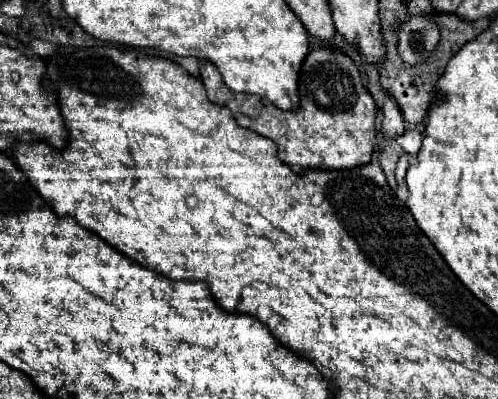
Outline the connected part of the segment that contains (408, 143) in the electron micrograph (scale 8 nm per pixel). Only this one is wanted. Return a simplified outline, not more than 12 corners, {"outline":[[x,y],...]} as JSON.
{"outline":[[406,129],[398,145],[406,153],[418,153],[422,133],[418,129]]}

